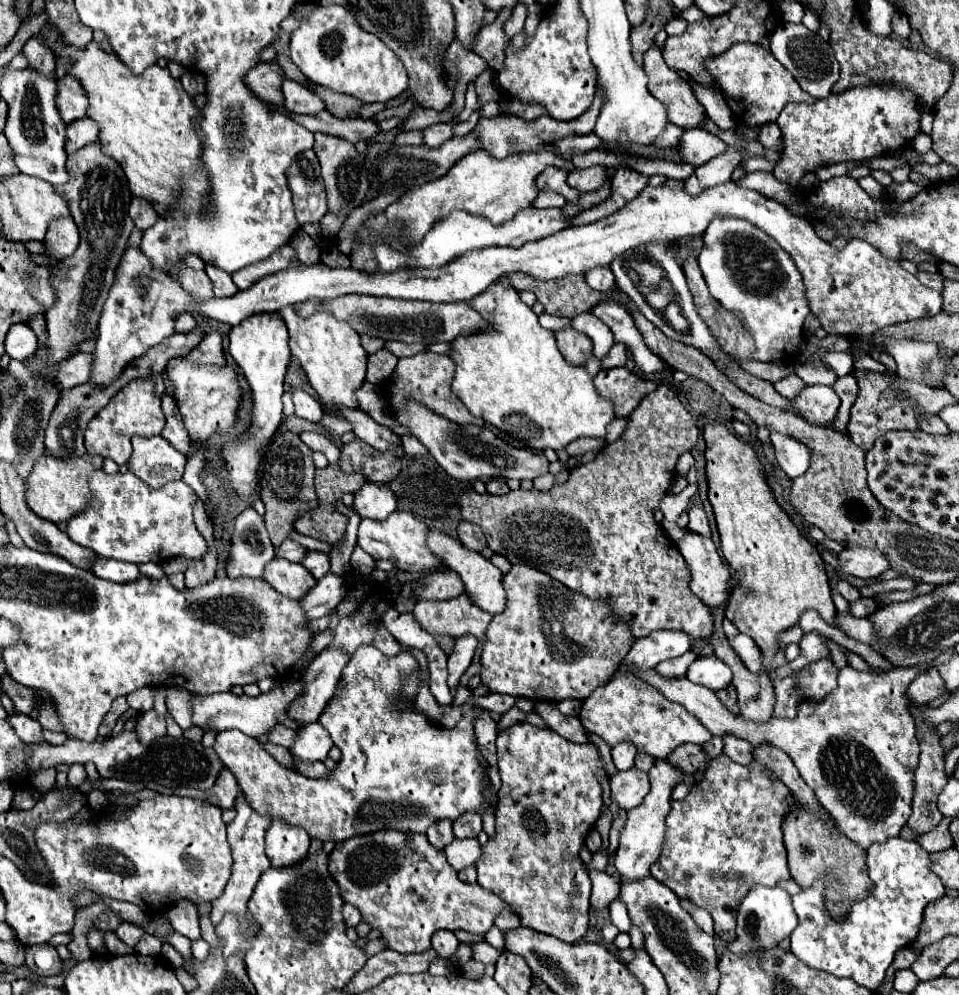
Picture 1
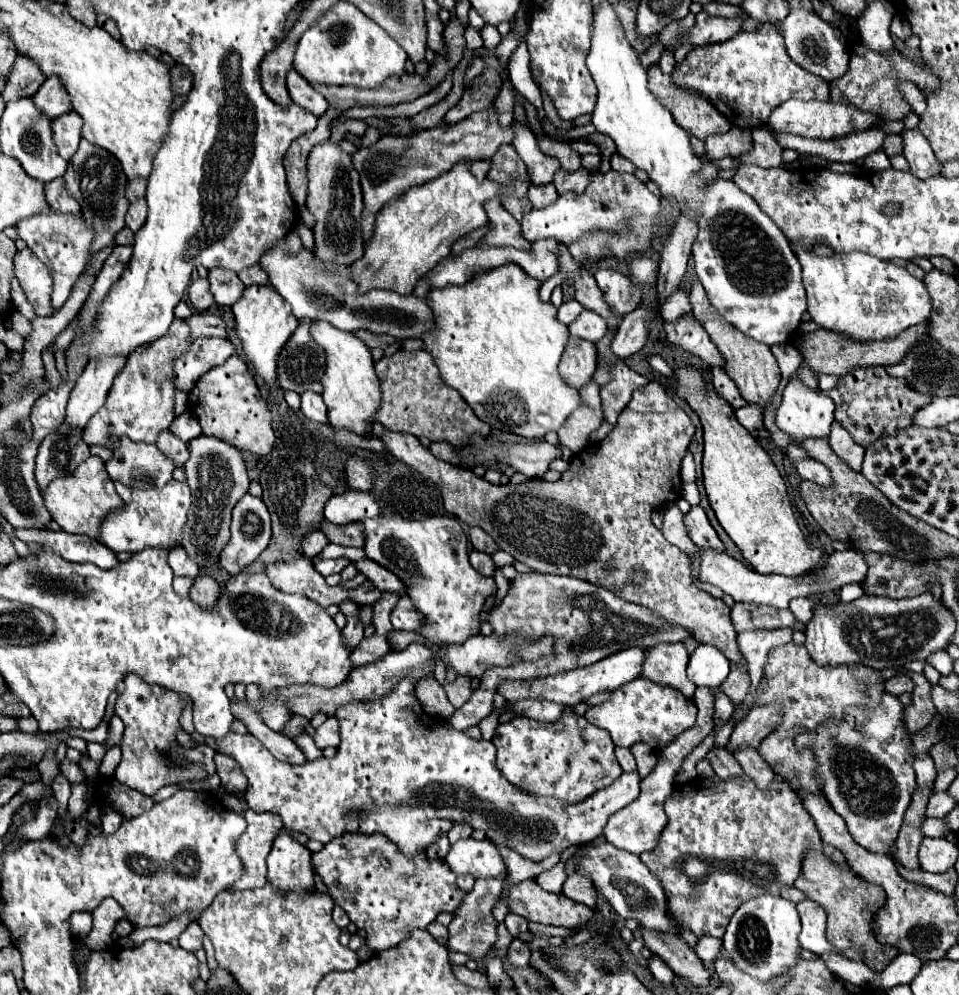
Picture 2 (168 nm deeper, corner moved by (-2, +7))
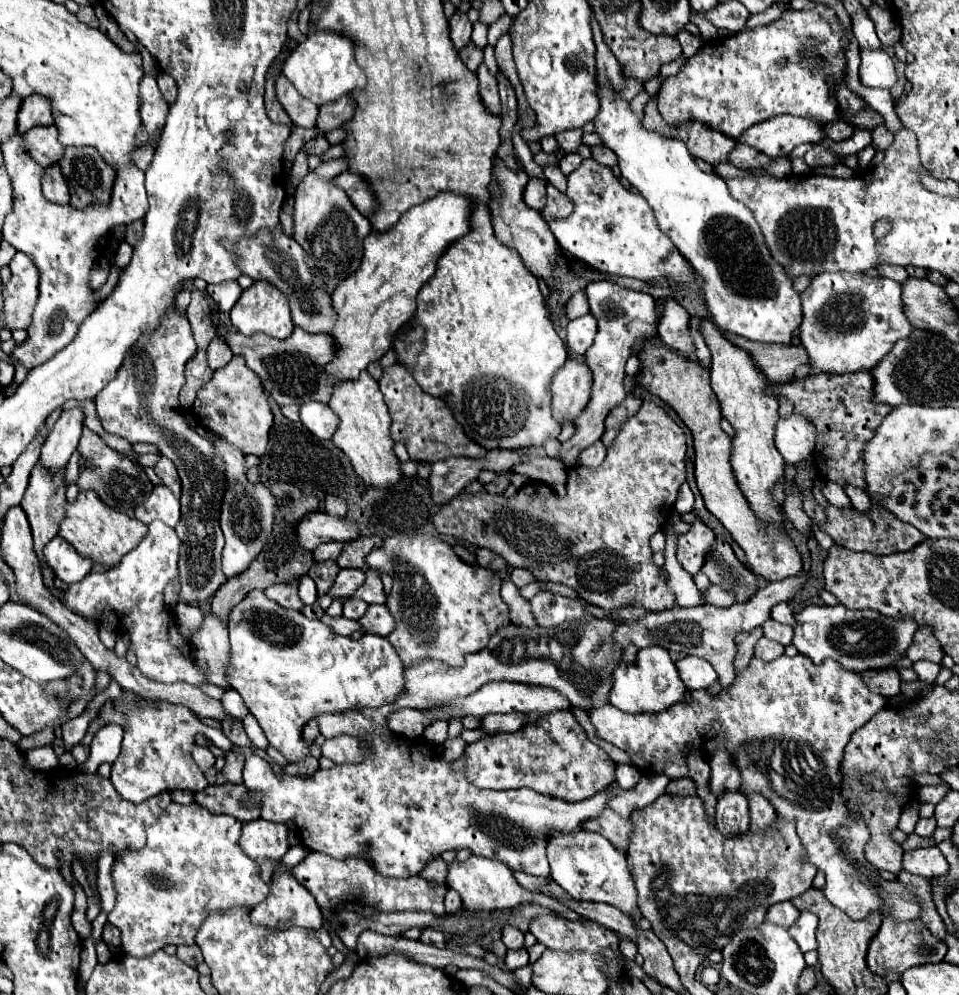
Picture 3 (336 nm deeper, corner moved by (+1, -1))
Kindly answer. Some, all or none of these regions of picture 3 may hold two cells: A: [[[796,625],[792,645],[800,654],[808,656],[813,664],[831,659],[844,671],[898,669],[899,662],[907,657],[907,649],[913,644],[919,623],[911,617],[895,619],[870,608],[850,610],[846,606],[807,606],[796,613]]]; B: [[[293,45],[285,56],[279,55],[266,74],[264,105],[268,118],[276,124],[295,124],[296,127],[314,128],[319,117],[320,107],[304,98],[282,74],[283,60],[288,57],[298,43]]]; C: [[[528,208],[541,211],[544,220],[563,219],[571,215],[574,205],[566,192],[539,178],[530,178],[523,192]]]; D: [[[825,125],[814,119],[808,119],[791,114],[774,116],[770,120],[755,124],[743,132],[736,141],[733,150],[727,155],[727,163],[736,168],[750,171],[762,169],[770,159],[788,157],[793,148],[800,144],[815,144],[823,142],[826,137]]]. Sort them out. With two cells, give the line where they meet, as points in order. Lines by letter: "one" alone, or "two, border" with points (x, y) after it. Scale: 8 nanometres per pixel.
A: one
B: two, border (281, 72), (275, 80), (275, 95), (292, 122)
C: two, border (546, 183), (546, 202), (540, 210)
D: two, border (738, 141), (748, 143), (756, 149), (763, 151), (770, 158)

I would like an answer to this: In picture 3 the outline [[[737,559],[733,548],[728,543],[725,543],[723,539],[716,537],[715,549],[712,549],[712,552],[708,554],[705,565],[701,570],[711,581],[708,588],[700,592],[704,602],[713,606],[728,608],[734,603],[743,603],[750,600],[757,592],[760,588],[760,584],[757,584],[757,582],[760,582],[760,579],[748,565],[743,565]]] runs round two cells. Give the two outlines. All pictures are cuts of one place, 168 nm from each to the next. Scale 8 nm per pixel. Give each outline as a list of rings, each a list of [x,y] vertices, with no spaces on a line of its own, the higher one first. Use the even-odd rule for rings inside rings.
[[[716,537],[715,549],[712,549],[701,572],[707,575],[712,583],[732,589],[737,595],[736,603],[743,603],[760,588],[760,579],[748,565],[737,560],[733,548],[723,539]]]
[[[712,582],[700,594],[702,594],[702,598],[707,604],[725,608],[732,606],[737,600],[737,595],[732,589]]]

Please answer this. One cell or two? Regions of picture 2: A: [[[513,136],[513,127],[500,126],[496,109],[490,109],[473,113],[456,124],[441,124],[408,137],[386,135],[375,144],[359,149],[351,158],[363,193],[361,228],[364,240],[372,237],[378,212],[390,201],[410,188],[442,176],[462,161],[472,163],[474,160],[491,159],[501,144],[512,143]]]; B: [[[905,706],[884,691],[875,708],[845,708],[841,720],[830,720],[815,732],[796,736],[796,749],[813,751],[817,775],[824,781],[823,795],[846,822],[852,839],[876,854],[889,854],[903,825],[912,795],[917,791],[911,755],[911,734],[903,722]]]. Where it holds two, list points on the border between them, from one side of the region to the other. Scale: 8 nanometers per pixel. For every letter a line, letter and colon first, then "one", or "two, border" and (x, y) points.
A: one
B: one

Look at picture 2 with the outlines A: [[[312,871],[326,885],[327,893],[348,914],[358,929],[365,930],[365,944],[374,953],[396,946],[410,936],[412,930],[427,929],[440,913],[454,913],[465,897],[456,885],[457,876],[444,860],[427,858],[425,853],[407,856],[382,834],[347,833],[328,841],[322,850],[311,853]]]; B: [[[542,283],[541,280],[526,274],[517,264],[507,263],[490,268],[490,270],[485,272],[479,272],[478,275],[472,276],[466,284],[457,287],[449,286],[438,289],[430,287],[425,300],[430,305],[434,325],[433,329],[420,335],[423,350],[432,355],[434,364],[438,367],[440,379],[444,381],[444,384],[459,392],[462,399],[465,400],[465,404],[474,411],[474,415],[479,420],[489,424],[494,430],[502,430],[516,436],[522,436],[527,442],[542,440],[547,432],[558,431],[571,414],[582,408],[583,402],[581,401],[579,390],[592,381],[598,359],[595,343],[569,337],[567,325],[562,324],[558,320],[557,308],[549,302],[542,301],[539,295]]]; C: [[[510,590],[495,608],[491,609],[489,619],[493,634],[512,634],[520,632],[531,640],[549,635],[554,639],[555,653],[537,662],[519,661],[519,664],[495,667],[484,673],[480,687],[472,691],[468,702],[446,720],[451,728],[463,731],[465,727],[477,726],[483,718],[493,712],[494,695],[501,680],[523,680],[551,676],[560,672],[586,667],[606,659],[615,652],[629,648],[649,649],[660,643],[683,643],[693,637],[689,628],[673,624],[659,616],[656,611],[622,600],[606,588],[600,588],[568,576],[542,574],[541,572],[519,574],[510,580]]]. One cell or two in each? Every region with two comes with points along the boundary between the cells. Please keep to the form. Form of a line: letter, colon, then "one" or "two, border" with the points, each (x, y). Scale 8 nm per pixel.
A: one
B: two, border (569, 337), (566, 345), (561, 350), (557, 371), (559, 377), (565, 383), (578, 391)
C: one

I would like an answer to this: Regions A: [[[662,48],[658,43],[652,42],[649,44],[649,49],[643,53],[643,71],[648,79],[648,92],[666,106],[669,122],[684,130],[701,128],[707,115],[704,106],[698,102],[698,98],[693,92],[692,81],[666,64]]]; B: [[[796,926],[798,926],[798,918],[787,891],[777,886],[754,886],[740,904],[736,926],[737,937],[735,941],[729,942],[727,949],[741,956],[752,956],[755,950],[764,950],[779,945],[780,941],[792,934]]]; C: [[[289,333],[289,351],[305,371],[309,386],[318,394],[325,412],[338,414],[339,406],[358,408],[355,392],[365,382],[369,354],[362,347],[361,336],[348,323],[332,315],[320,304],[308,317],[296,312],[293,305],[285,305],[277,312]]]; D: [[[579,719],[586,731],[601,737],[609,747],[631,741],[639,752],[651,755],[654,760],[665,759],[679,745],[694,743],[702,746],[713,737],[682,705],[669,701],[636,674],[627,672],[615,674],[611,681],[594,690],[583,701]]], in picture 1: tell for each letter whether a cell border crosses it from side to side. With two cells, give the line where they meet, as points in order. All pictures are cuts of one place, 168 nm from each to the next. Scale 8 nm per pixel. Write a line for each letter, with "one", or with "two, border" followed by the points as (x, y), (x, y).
A: one
B: one
C: one
D: one

